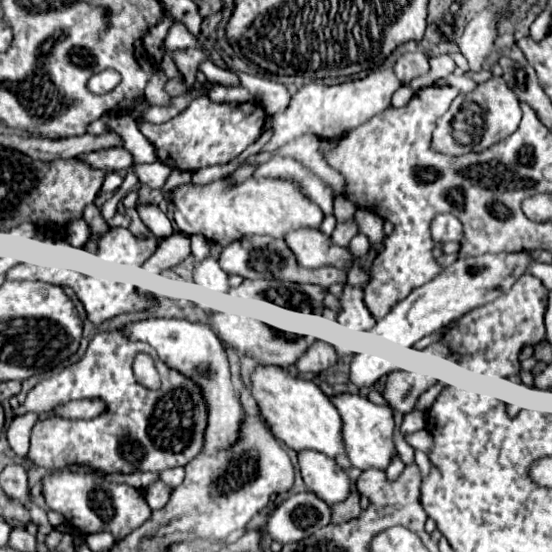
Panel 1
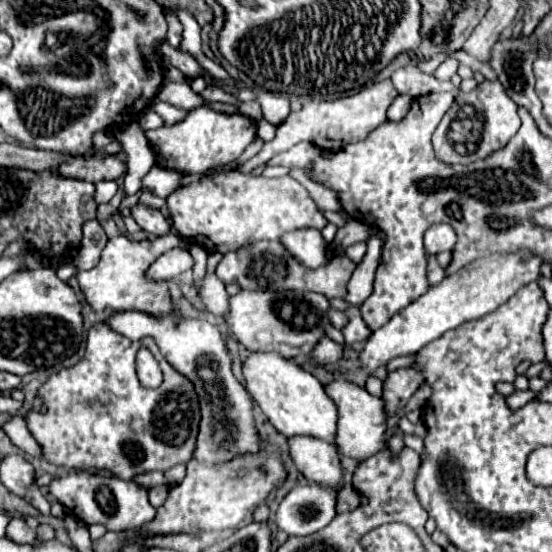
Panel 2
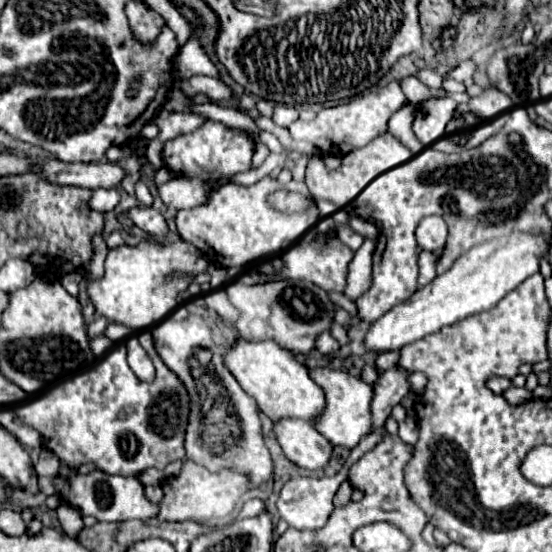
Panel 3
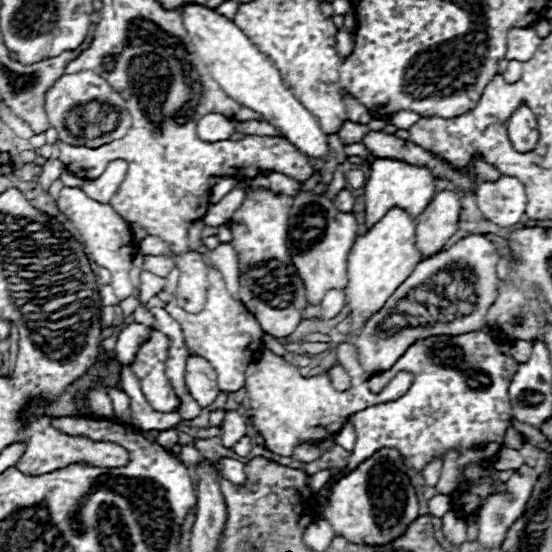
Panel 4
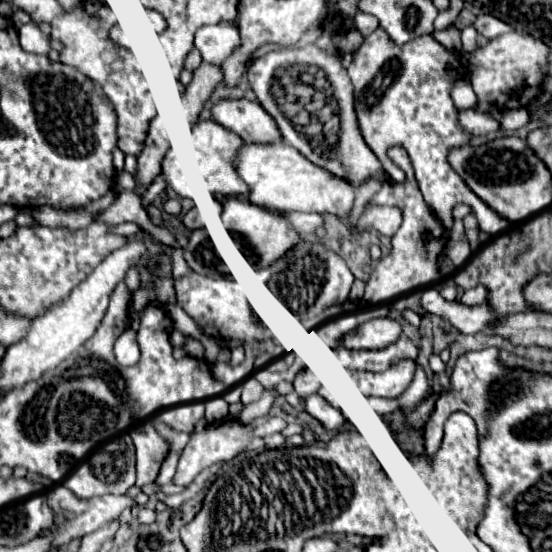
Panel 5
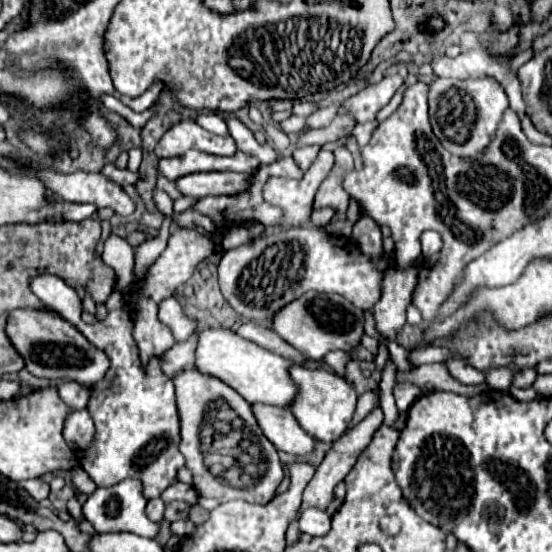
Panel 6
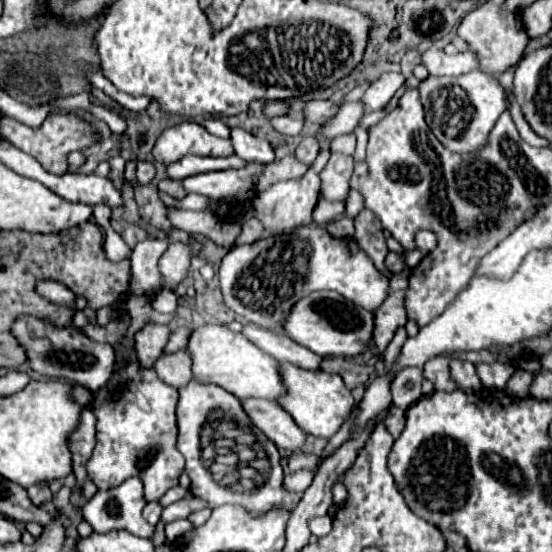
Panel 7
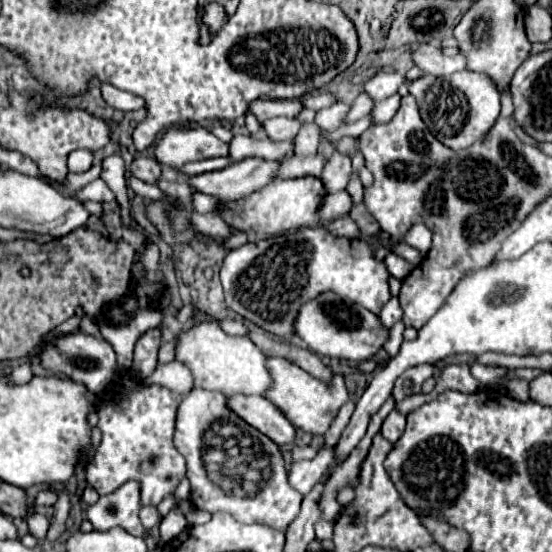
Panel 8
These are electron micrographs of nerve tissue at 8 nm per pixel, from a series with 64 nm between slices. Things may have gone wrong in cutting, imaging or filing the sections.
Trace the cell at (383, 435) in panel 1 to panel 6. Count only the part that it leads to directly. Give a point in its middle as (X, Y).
(326, 406)

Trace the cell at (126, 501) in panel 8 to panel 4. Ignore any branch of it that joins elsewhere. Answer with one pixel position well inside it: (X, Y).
(532, 399)

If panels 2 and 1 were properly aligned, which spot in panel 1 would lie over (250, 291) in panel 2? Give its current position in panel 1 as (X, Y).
(252, 284)

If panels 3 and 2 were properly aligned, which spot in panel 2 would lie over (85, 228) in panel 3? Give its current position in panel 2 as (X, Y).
(82, 222)

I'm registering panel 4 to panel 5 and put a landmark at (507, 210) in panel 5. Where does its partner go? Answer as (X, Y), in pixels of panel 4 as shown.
(350, 493)

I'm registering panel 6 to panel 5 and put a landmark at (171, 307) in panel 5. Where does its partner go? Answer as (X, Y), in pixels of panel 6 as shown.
(381, 274)

